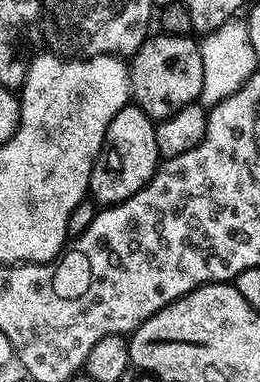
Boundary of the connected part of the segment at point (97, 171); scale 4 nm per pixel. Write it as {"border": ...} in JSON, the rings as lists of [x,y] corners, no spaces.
{"border":[[[136,104],[124,106],[111,120],[111,124],[105,133],[103,148],[97,157],[97,163],[93,166],[91,180],[89,181],[89,194],[93,202],[100,204],[102,207],[116,206],[119,202],[126,202],[135,192],[139,192],[146,184],[151,181],[153,174],[159,165],[159,155],[157,145],[155,144],[155,132],[157,127],[154,119],[147,116],[147,112]]]}

